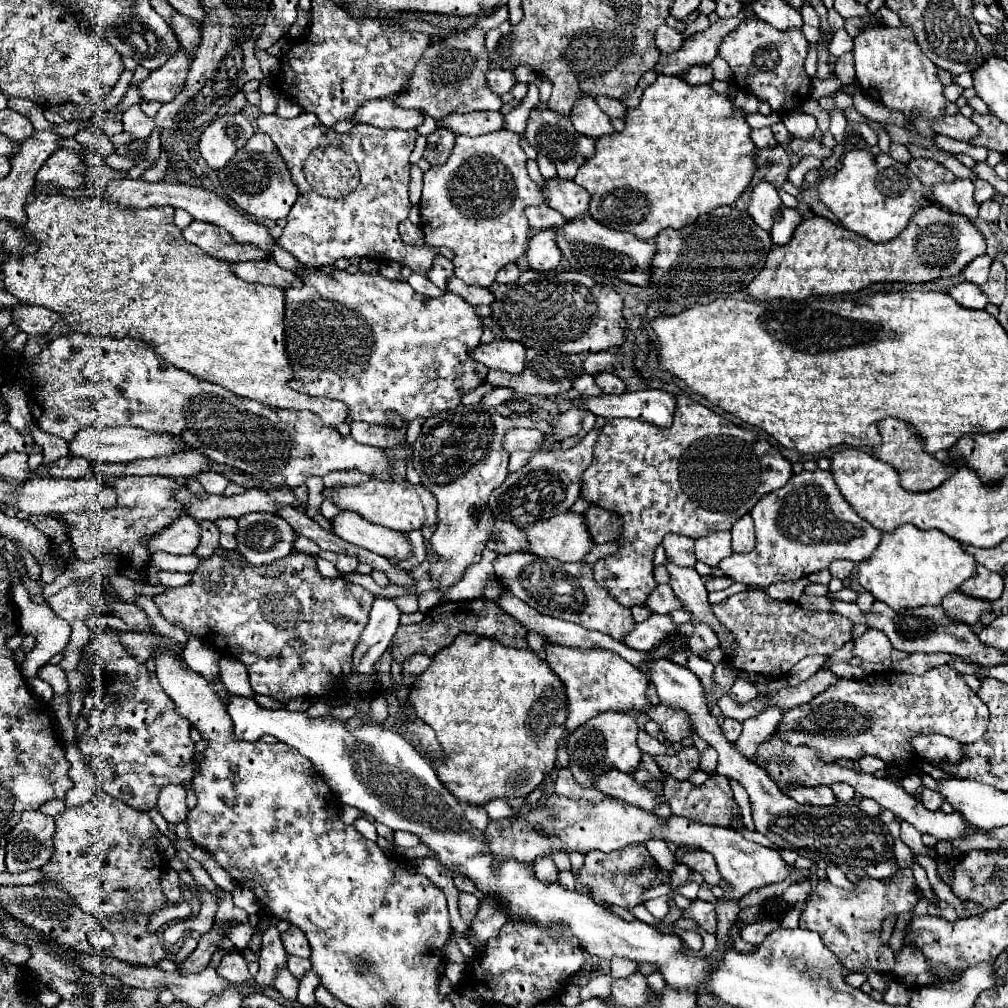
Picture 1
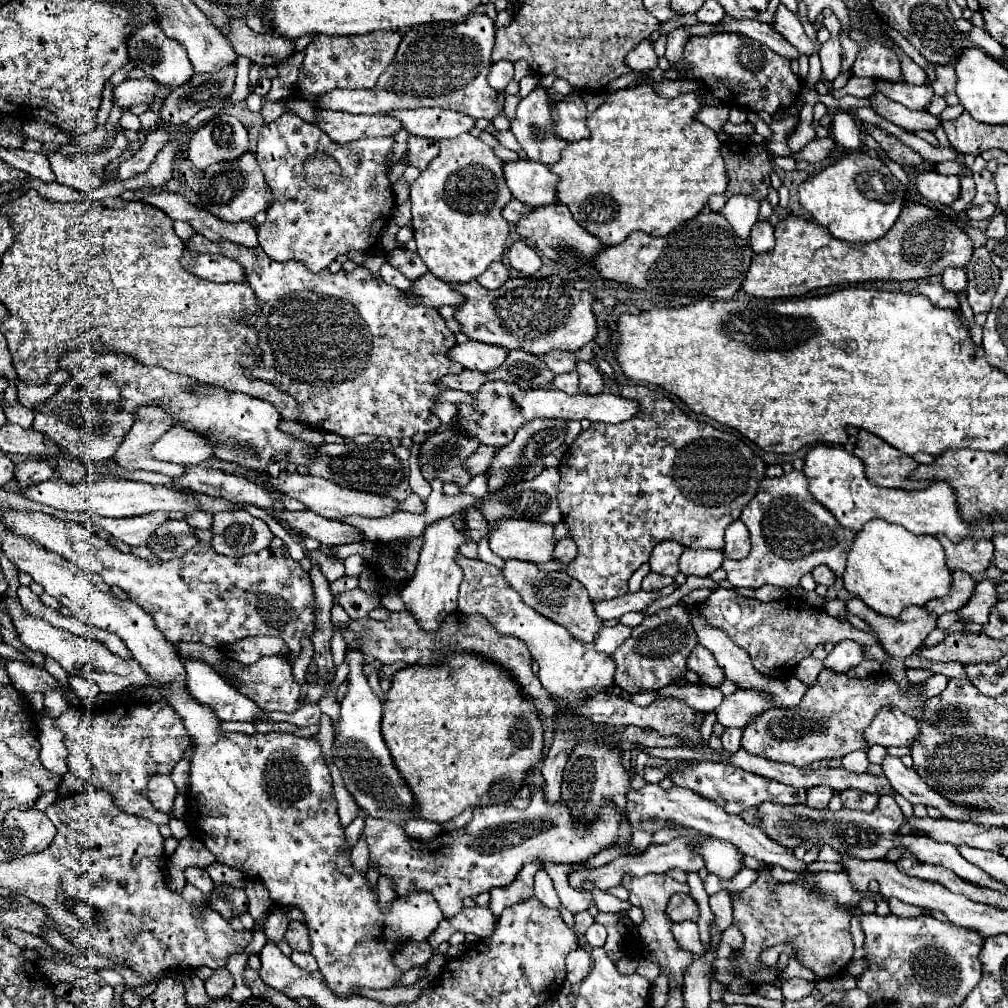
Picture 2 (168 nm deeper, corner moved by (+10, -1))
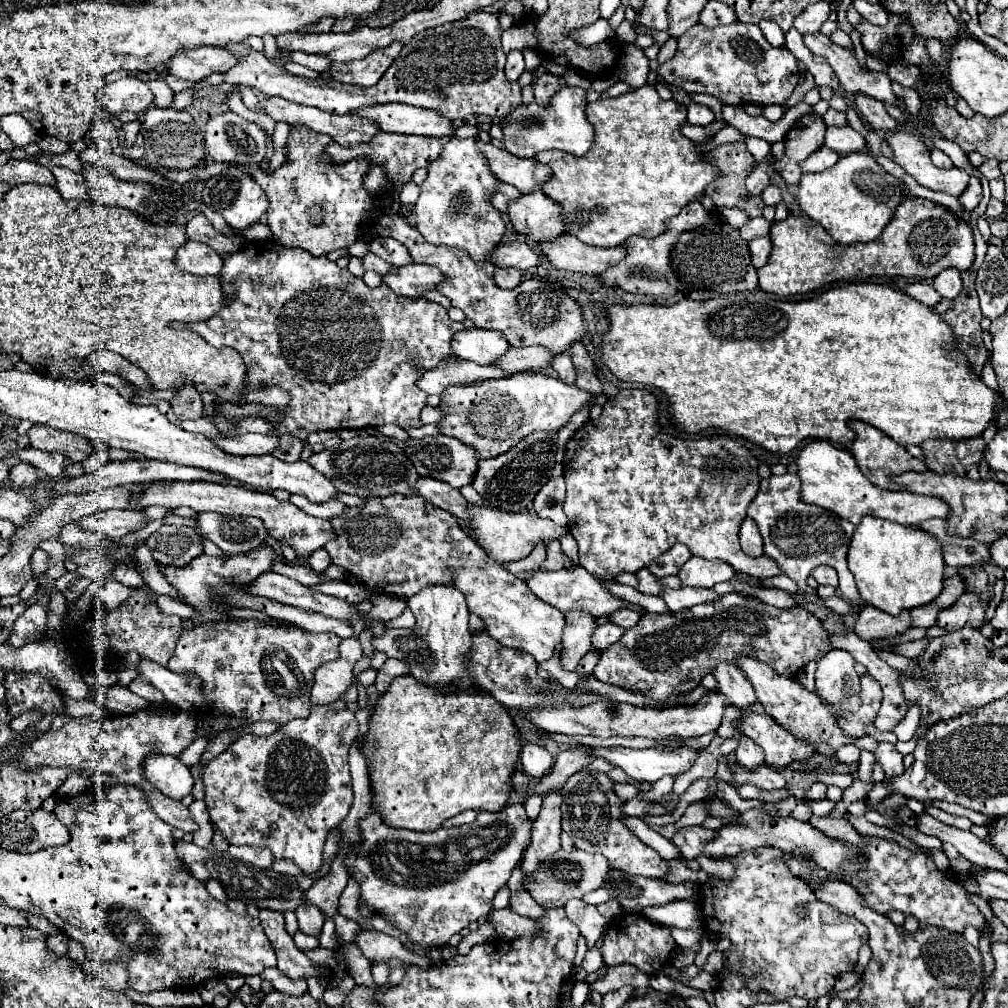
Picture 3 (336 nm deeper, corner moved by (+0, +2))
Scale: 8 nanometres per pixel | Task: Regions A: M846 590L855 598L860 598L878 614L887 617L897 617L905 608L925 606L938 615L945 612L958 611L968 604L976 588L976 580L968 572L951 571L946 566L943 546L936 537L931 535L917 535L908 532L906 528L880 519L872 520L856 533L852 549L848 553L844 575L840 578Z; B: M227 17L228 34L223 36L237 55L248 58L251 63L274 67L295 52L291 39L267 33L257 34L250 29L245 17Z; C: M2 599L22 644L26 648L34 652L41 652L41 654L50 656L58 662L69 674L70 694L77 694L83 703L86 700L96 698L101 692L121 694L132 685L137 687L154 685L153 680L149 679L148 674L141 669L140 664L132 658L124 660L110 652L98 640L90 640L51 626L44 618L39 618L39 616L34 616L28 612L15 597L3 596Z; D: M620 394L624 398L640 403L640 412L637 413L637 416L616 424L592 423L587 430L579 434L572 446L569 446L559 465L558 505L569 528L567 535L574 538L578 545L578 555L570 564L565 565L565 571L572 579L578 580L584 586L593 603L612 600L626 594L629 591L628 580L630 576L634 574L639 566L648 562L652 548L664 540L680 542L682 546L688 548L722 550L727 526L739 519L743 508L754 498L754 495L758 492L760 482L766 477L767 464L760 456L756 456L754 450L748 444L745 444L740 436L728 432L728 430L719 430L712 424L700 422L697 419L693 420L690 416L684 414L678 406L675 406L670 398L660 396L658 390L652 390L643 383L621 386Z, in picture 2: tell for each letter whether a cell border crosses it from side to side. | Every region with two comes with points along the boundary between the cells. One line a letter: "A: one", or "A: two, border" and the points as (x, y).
A: two, border (952, 571), (950, 589), (945, 594), (930, 599), (925, 605)
B: one
C: two, border (69, 676), (81, 675), (87, 677), (97, 686), (100, 692)
D: one

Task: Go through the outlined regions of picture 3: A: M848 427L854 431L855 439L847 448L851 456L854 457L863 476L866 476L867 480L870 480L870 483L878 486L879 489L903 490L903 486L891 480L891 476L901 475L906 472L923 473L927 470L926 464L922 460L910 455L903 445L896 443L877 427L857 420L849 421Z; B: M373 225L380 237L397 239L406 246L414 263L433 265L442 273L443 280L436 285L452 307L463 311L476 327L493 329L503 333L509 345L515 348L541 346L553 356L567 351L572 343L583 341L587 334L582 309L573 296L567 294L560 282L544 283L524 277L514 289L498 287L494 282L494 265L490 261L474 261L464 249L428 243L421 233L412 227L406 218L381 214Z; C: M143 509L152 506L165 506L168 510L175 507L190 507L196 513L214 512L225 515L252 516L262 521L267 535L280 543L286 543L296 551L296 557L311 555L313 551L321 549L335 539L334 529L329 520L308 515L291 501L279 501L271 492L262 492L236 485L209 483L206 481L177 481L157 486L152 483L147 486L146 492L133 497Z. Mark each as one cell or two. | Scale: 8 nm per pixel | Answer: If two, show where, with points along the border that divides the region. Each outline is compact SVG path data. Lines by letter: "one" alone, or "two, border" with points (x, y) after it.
A: one
B: one
C: one

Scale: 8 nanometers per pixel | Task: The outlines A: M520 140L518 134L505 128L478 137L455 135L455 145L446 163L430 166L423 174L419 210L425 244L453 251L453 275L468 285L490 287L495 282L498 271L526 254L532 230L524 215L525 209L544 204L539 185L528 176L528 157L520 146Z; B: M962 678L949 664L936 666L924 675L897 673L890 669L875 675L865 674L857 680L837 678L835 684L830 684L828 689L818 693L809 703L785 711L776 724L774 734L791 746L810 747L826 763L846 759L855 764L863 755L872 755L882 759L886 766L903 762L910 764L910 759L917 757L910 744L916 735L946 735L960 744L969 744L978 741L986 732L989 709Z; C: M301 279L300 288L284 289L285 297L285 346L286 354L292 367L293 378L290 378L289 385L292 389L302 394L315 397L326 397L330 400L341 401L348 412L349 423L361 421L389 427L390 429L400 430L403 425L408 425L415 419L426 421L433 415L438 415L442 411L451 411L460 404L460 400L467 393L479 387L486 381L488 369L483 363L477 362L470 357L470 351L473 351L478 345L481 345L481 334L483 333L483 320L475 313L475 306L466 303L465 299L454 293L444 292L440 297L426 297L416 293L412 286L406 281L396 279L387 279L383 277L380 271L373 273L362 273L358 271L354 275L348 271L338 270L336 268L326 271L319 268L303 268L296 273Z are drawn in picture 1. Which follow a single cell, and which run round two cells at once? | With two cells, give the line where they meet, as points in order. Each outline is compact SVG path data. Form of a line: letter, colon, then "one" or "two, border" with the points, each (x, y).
A: one
B: one
C: one

